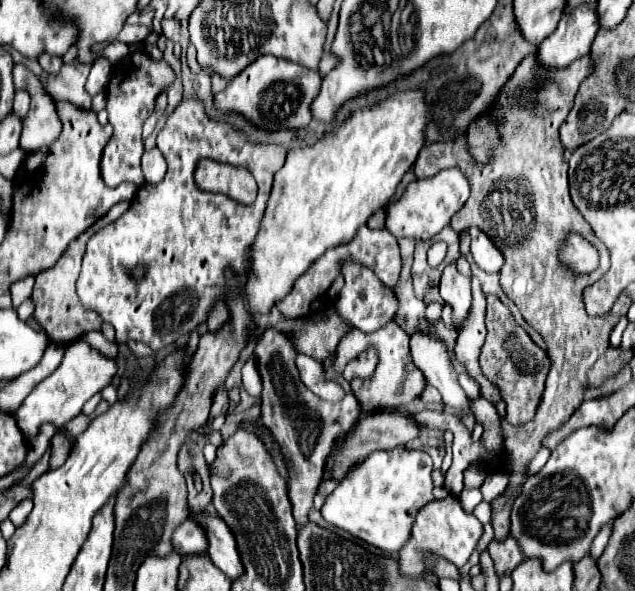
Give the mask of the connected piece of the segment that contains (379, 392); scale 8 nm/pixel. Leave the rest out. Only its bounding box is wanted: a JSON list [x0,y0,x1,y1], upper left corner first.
[333,327,424,415]

